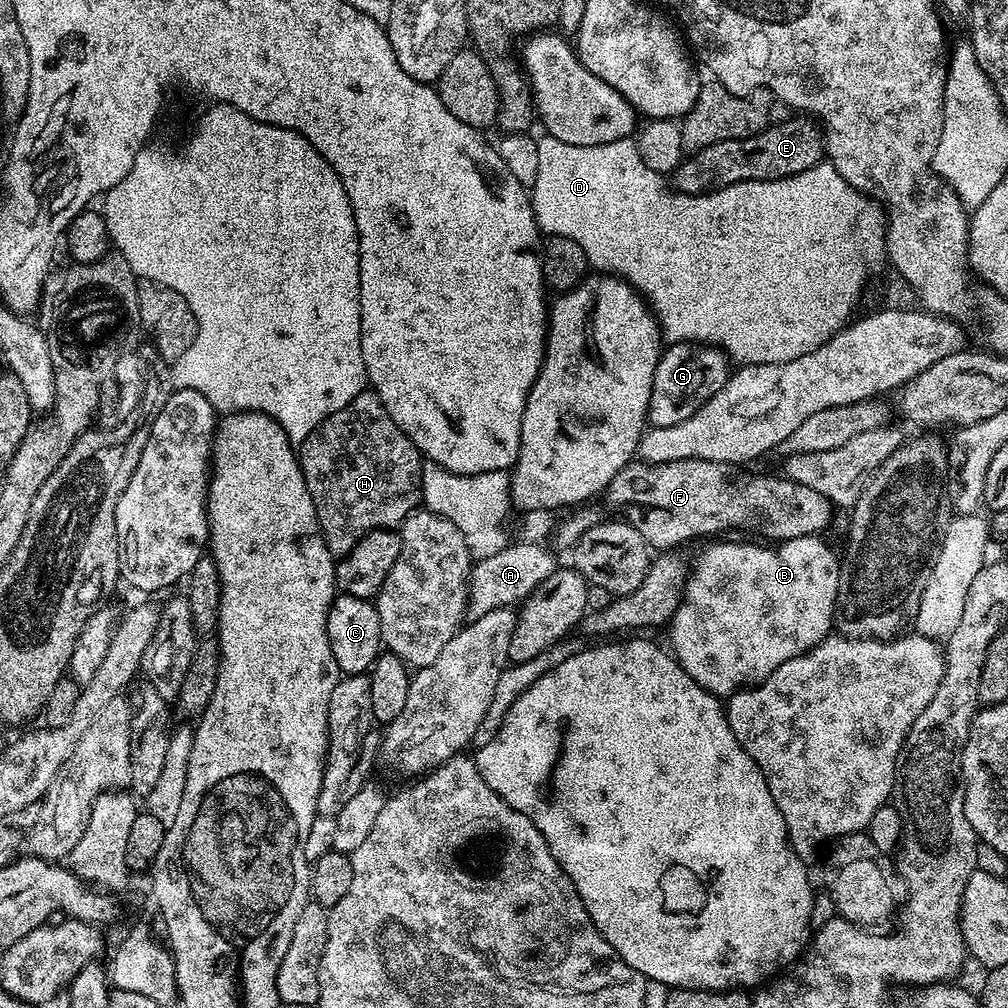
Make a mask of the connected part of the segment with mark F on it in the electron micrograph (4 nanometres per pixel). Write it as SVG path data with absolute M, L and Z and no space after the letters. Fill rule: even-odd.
M698 458L661 464L633 462L618 470L618 474L614 474L614 478L608 483L606 497L608 496L609 506L616 511L613 513L623 514L627 523L632 524L638 534L642 534L642 538L652 550L676 550L681 547L679 544L684 544L687 540L696 540L699 536L712 538L717 534L727 533L724 532L727 528L753 528L758 535L765 536L760 538L768 542L820 536L827 530L834 506L822 494L818 494L818 490L810 490L810 486L802 486L798 481L789 480L783 474L740 476L737 480L731 480L728 472L729 465Z

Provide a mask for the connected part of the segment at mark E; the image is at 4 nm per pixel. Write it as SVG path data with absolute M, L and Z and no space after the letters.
M794 116L792 120L784 120L781 124L769 123L762 131L754 136L747 136L744 140L727 140L706 146L702 150L691 153L687 158L681 160L676 167L674 179L675 191L686 195L698 195L711 192L721 185L740 183L743 180L780 180L783 176L793 176L804 169L812 168L819 163L824 156L823 141L814 134L815 125L811 119L804 116Z

